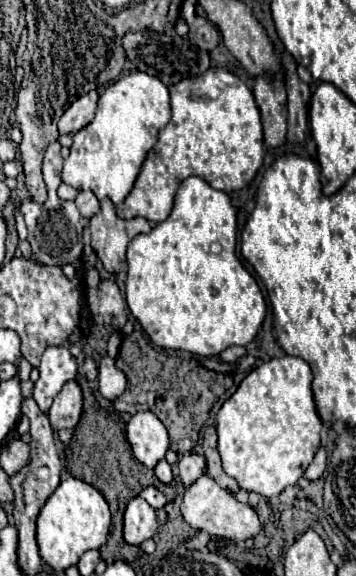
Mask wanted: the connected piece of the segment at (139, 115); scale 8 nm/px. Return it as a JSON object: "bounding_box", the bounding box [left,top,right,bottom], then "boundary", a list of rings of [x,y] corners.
{"bounding_box":[62,73,170,205],"boundary":[[[130,73],[100,95],[96,117],[84,129],[74,133],[68,159],[64,159],[62,181],[74,189],[90,189],[98,199],[110,197],[120,205],[132,189],[146,153],[154,147],[158,127],[170,121],[170,95],[166,85],[146,73]]]}

